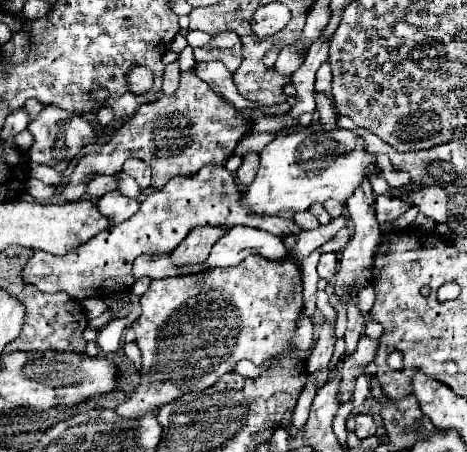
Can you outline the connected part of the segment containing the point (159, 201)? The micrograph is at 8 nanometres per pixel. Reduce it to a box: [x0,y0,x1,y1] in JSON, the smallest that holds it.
[20,165,302,301]

